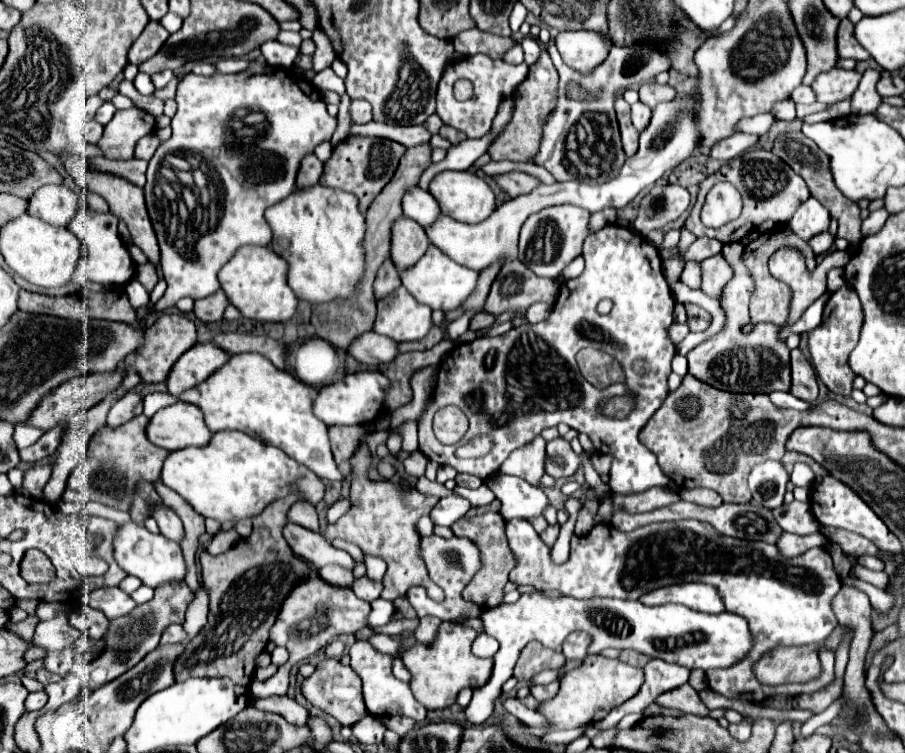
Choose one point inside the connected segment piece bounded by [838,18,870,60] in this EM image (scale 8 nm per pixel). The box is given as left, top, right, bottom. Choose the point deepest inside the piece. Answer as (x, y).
(848, 46)

